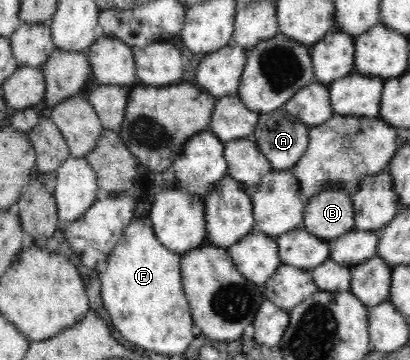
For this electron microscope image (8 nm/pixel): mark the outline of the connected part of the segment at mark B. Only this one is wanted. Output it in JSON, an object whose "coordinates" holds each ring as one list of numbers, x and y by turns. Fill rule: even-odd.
{"coordinates":[[337,187,313,194,304,208,303,228,328,242,353,230,355,213,351,198,351,194]]}

